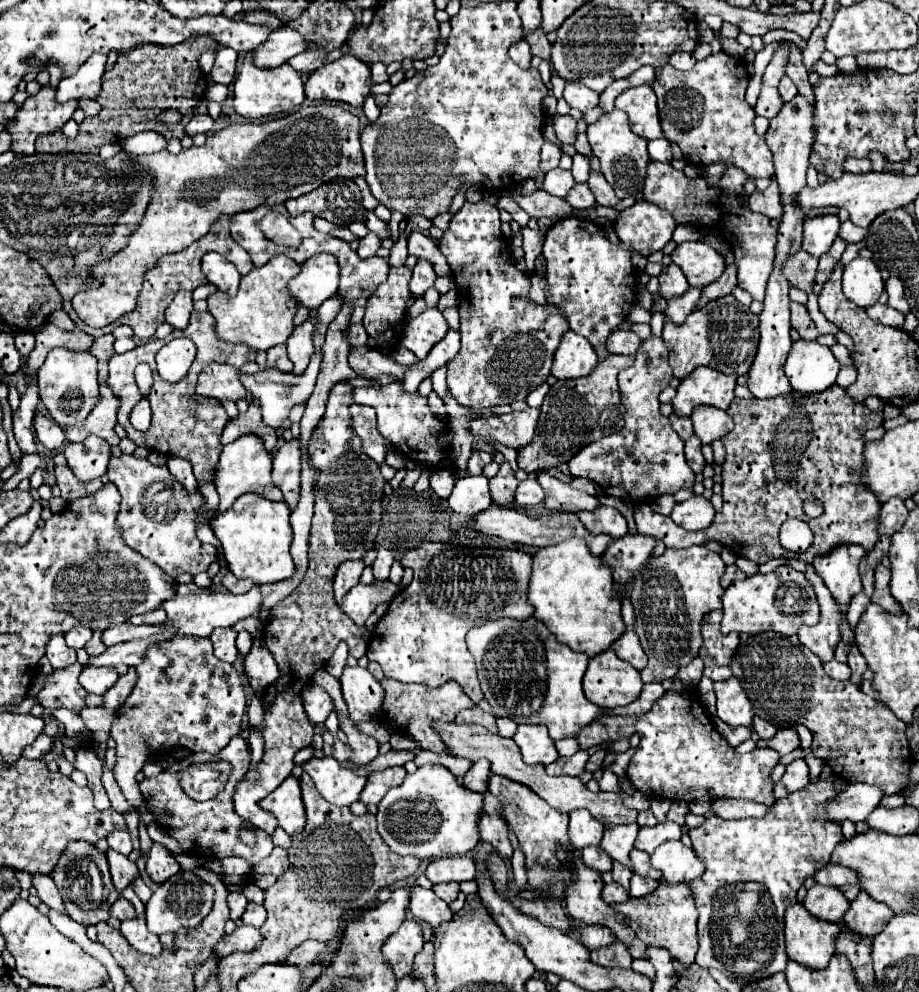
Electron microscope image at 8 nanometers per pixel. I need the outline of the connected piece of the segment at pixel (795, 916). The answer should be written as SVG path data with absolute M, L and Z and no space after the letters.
M802 904L790 906L786 910L784 922L788 958L812 970L826 968L834 956L834 944L842 926L808 914Z

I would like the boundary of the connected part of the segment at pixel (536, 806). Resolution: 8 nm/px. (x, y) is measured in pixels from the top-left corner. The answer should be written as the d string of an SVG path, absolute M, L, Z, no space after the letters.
M492 776L490 788L488 788L504 806L504 818L514 830L520 848L526 856L526 872L528 872L528 884L532 890L538 890L544 896L552 894L552 898L562 898L568 884L572 884L572 874L568 868L560 864L556 858L556 842L562 842L568 846L568 814L558 812L556 808L548 806L536 792L532 792L528 786L508 780L504 776Z

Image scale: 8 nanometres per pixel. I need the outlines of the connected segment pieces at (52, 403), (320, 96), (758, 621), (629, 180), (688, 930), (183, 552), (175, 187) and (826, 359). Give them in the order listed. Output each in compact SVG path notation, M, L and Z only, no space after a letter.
M54 348L46 356L46 362L40 366L40 372L38 372L40 400L46 406L46 410L50 412L50 416L62 428L84 422L84 418L92 412L92 406L96 406L96 402L100 400L96 364L98 364L98 360L90 352L74 352L74 350L66 350L66 348Z
M342 56L328 66L318 68L304 84L308 100L334 100L362 106L370 96L370 66L354 56Z
M780 566L770 574L754 574L744 580L734 580L722 596L722 634L744 632L778 632L784 636L798 634L798 628L808 624L814 626L820 620L820 606L814 588L806 576L790 566Z
M612 110L608 114L602 114L598 118L598 122L588 126L588 140L590 140L594 156L600 160L600 168L602 168L604 178L614 188L616 196L622 200L622 198L640 194L644 188L644 180L646 180L646 166L650 162L650 156L646 150L648 140L638 138L630 130L628 116L620 110Z
M660 882L656 892L644 898L630 898L628 902L616 904L612 908L628 918L628 924L632 926L632 930L642 932L640 940L646 946L666 948L682 966L694 964L694 958L698 952L698 930L696 930L698 914L696 914L692 890L688 890L686 884L668 886L668 882Z
M128 454L112 456L106 474L122 494L116 526L120 526L126 546L158 564L172 578L184 572L194 576L208 570L208 566L216 560L216 548L202 544L196 538L194 522L204 504L202 494L188 494L166 466L156 466L148 458L136 458Z
M304 106L296 114L286 118L262 122L262 124L232 124L212 136L208 136L204 146L192 146L182 150L178 156L168 150L138 156L136 162L140 166L150 168L156 174L156 190L152 194L152 202L142 218L140 228L130 236L128 246L110 258L108 262L100 262L90 268L90 274L98 278L106 286L122 286L132 282L142 282L146 270L156 266L158 258L164 254L180 252L190 246L194 240L200 240L212 226L212 222L222 214L236 214L244 210L254 210L256 206L276 206L284 204L290 198L298 198L302 194L312 192L314 188L330 182L334 178L358 178L364 176L364 156L360 150L360 126L358 118L340 106Z
M798 340L794 342L786 358L784 372L794 390L812 394L826 390L836 382L838 362L828 346L822 346L818 342Z

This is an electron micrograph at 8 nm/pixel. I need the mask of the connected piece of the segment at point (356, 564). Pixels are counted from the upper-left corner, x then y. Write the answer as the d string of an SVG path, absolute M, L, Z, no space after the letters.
M348 560L348 562L342 562L336 576L334 576L334 594L336 594L336 602L340 604L344 594L356 586L360 582L360 576L362 576L362 570L364 570L364 562L362 560Z

